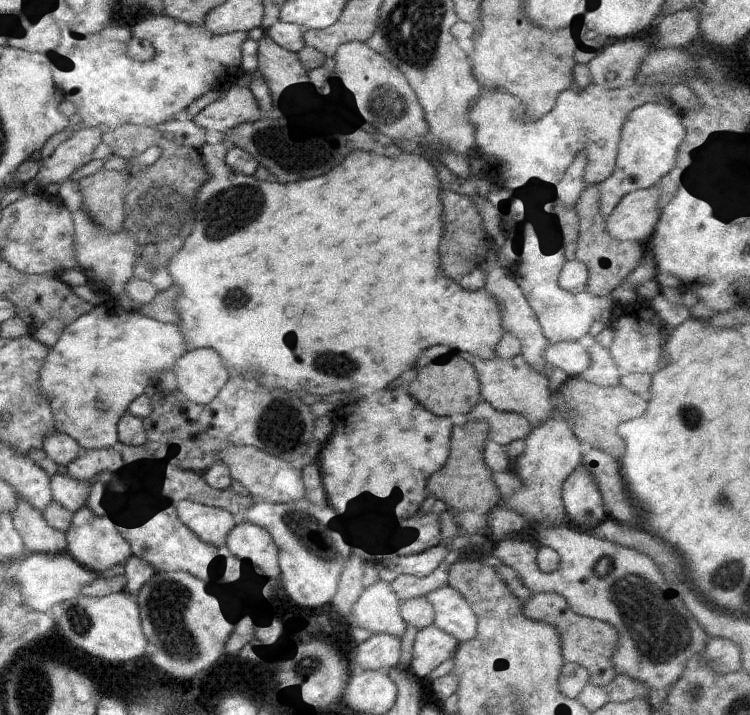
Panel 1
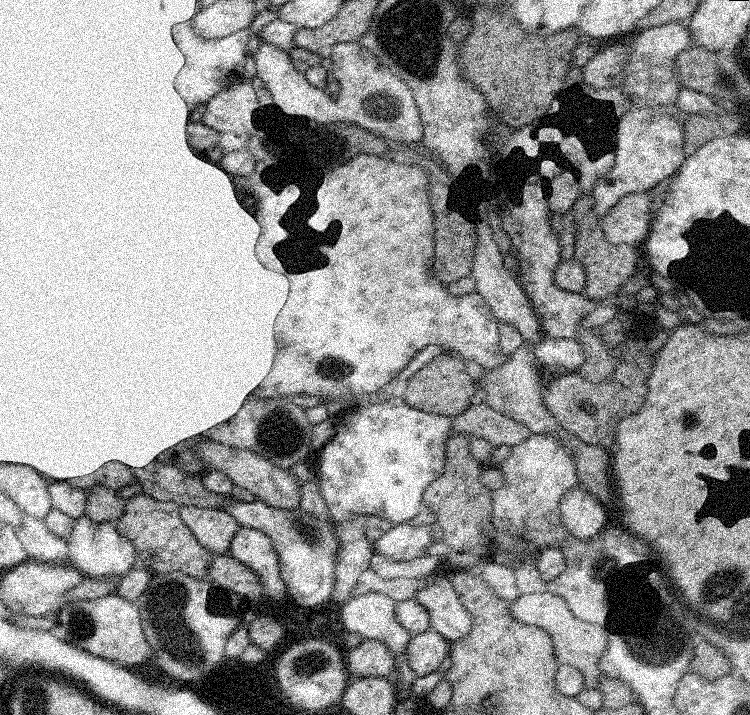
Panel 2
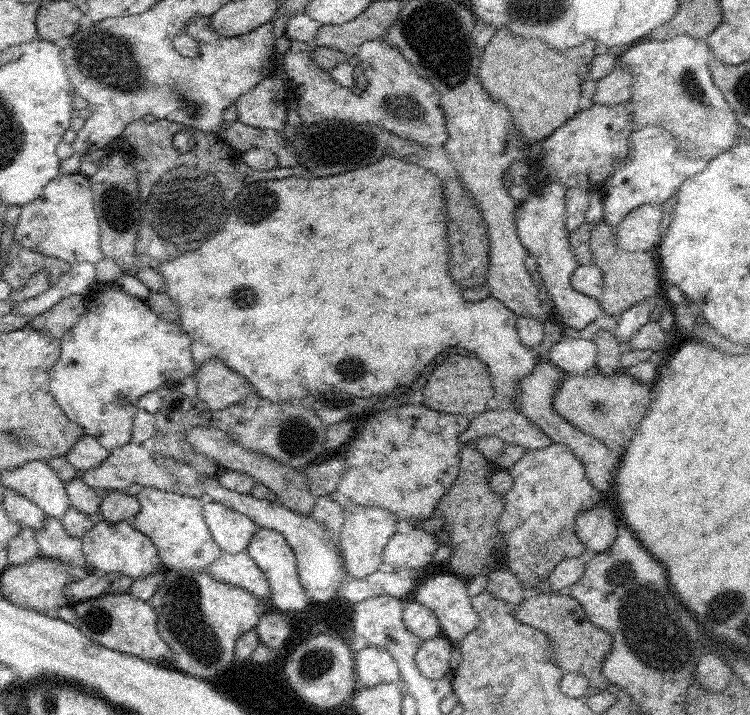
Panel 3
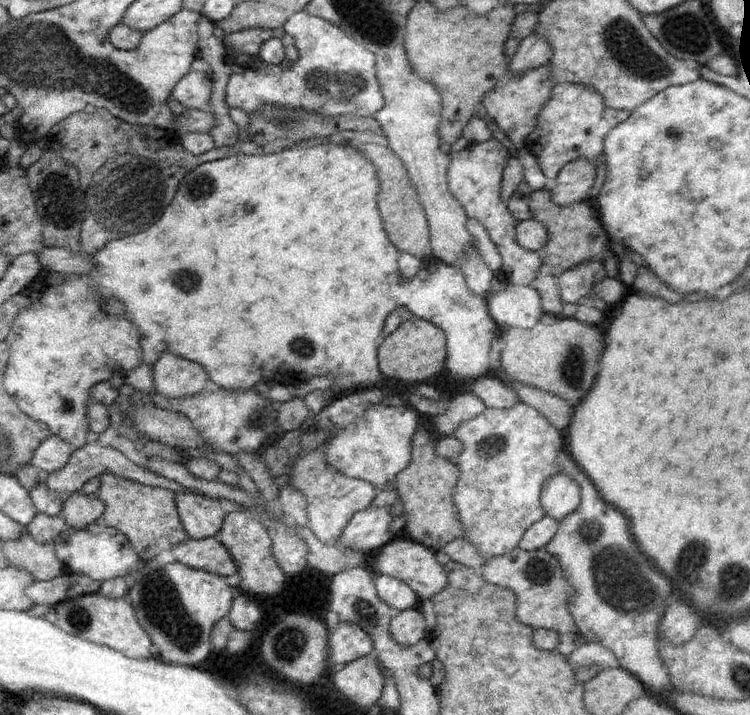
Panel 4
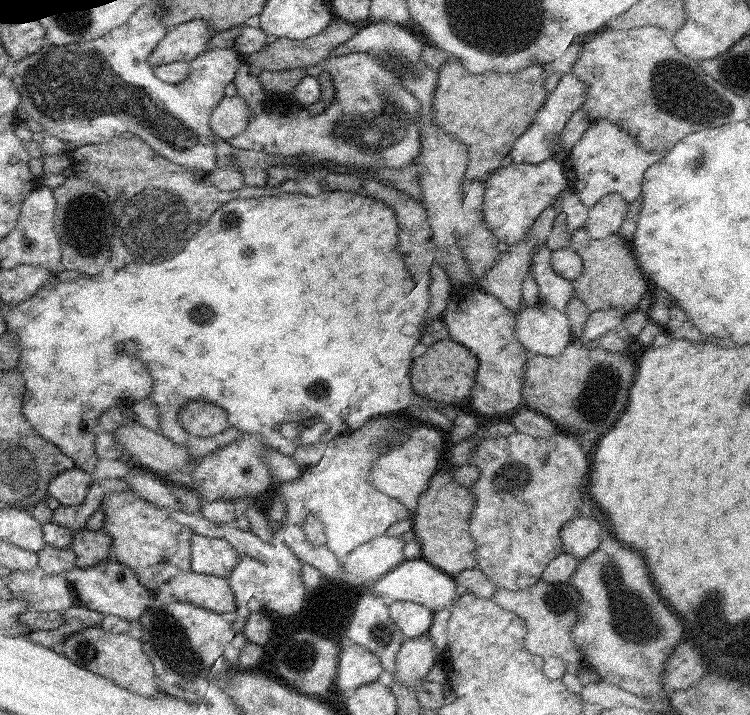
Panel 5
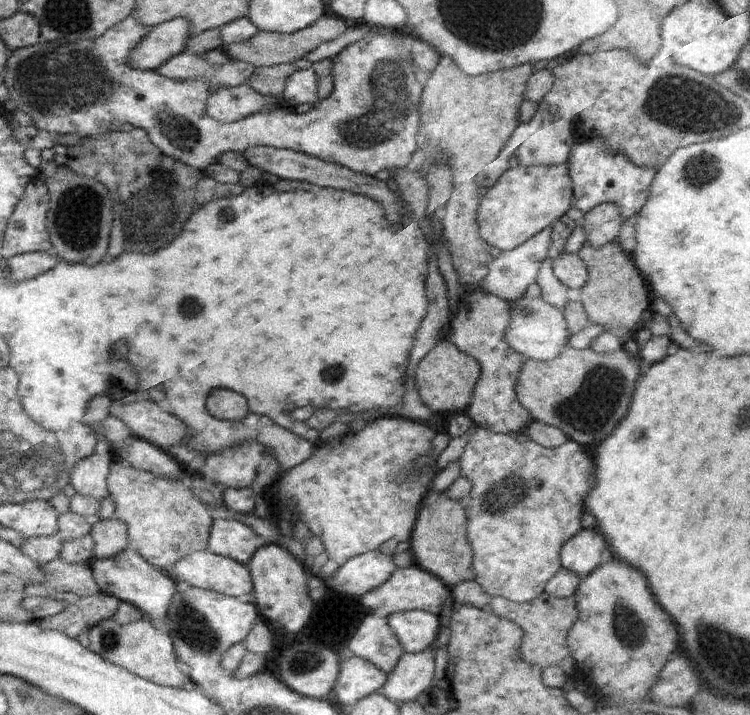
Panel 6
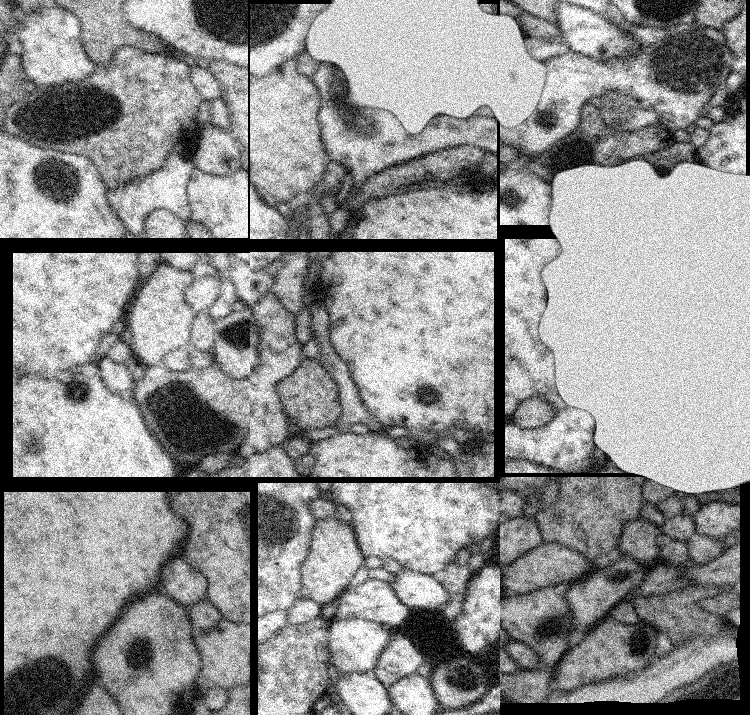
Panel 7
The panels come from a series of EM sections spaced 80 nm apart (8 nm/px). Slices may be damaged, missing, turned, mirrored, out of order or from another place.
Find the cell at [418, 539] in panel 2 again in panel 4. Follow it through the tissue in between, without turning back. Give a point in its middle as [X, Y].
[372, 528]

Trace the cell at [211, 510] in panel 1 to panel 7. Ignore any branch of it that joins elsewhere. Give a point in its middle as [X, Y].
[505, 542]

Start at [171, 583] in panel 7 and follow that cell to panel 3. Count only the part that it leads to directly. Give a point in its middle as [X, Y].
[597, 528]

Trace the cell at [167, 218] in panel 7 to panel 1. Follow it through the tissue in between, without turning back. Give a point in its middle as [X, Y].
[635, 219]

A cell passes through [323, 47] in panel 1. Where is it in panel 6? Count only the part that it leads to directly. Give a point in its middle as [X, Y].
[266, 49]

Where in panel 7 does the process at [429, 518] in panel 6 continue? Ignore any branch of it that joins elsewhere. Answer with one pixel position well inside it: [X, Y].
[334, 563]

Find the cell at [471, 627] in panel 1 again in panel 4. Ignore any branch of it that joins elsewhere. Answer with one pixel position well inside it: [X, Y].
[406, 559]

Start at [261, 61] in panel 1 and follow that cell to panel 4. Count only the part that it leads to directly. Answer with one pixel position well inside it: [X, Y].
[336, 76]

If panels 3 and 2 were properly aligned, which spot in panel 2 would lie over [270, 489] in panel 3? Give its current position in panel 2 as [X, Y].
[253, 493]

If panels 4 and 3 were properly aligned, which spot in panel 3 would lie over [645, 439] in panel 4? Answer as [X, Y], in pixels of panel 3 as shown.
[682, 494]

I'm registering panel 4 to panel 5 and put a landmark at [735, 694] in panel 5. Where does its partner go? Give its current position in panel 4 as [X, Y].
[721, 655]

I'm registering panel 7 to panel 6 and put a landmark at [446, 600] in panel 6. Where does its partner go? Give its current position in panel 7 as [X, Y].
[322, 612]

